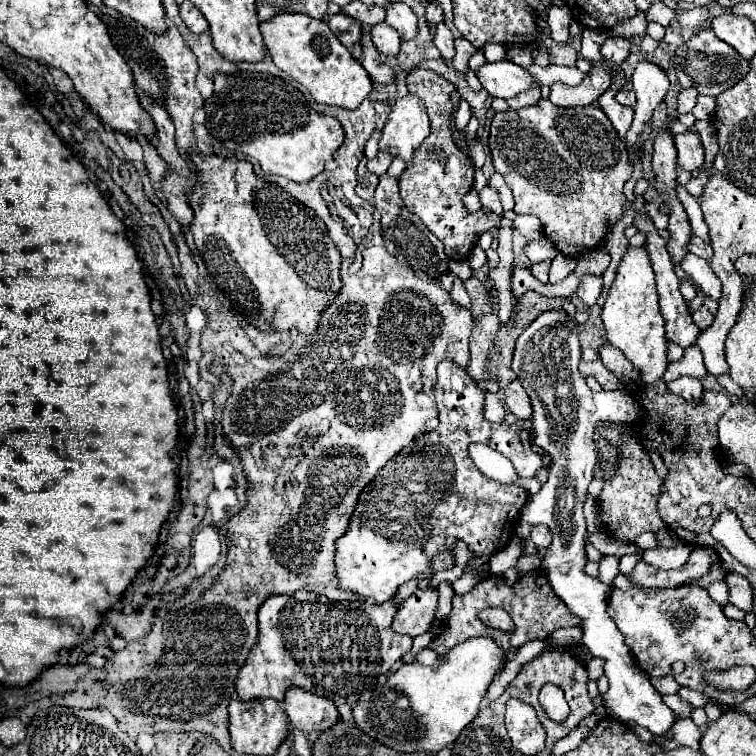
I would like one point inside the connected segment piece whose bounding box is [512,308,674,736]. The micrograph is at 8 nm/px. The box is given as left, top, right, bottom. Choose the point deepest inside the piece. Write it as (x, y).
(565, 411)

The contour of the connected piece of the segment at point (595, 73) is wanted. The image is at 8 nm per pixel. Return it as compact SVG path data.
M594 64L592 70L584 76L582 84L566 86L556 82L550 86L550 102L556 106L586 106L594 104L598 96L610 86L612 76L600 64Z

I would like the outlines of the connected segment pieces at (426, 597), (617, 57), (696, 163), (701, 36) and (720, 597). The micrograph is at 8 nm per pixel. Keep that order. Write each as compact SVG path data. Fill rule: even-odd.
M432 588L416 590L396 612L396 618L392 622L394 632L408 634L412 638L424 634L430 630L434 612L438 604L438 592Z
M608 38L602 46L602 56L610 60L612 64L620 66L626 60L626 56L630 54L630 46L632 44L628 38Z
M696 130L676 134L674 142L676 142L676 148L678 148L678 164L684 170L694 172L704 164L704 148L702 148L700 134Z
M702 28L684 46L680 46L676 50L674 68L676 68L676 76L678 76L682 88L688 82L688 86L694 86L698 90L698 94L718 96L724 90L732 88L732 84L738 84L748 74L750 62L744 60L732 46L722 42L712 30Z
M714 582L706 590L722 608L728 604L728 586L726 586L726 582Z

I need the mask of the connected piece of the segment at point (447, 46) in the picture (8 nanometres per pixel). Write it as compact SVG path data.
M440 22L440 24L436 26L434 44L436 44L436 48L440 50L442 58L444 58L446 62L450 62L452 56L454 56L454 36L452 36L452 32L446 28L444 22Z

